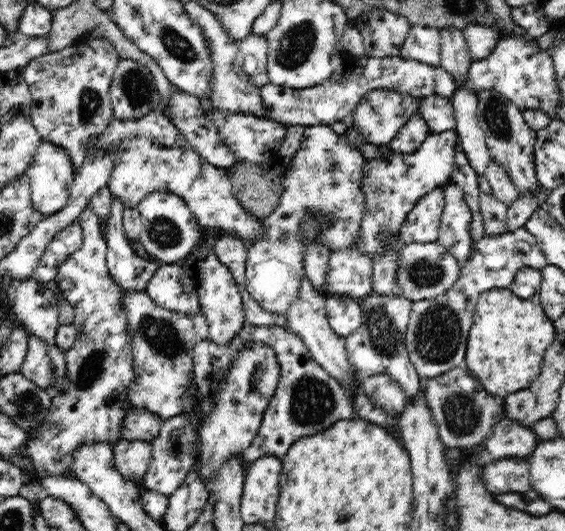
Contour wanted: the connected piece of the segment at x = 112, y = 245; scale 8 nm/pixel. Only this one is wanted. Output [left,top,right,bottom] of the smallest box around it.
[103,199,160,292]

